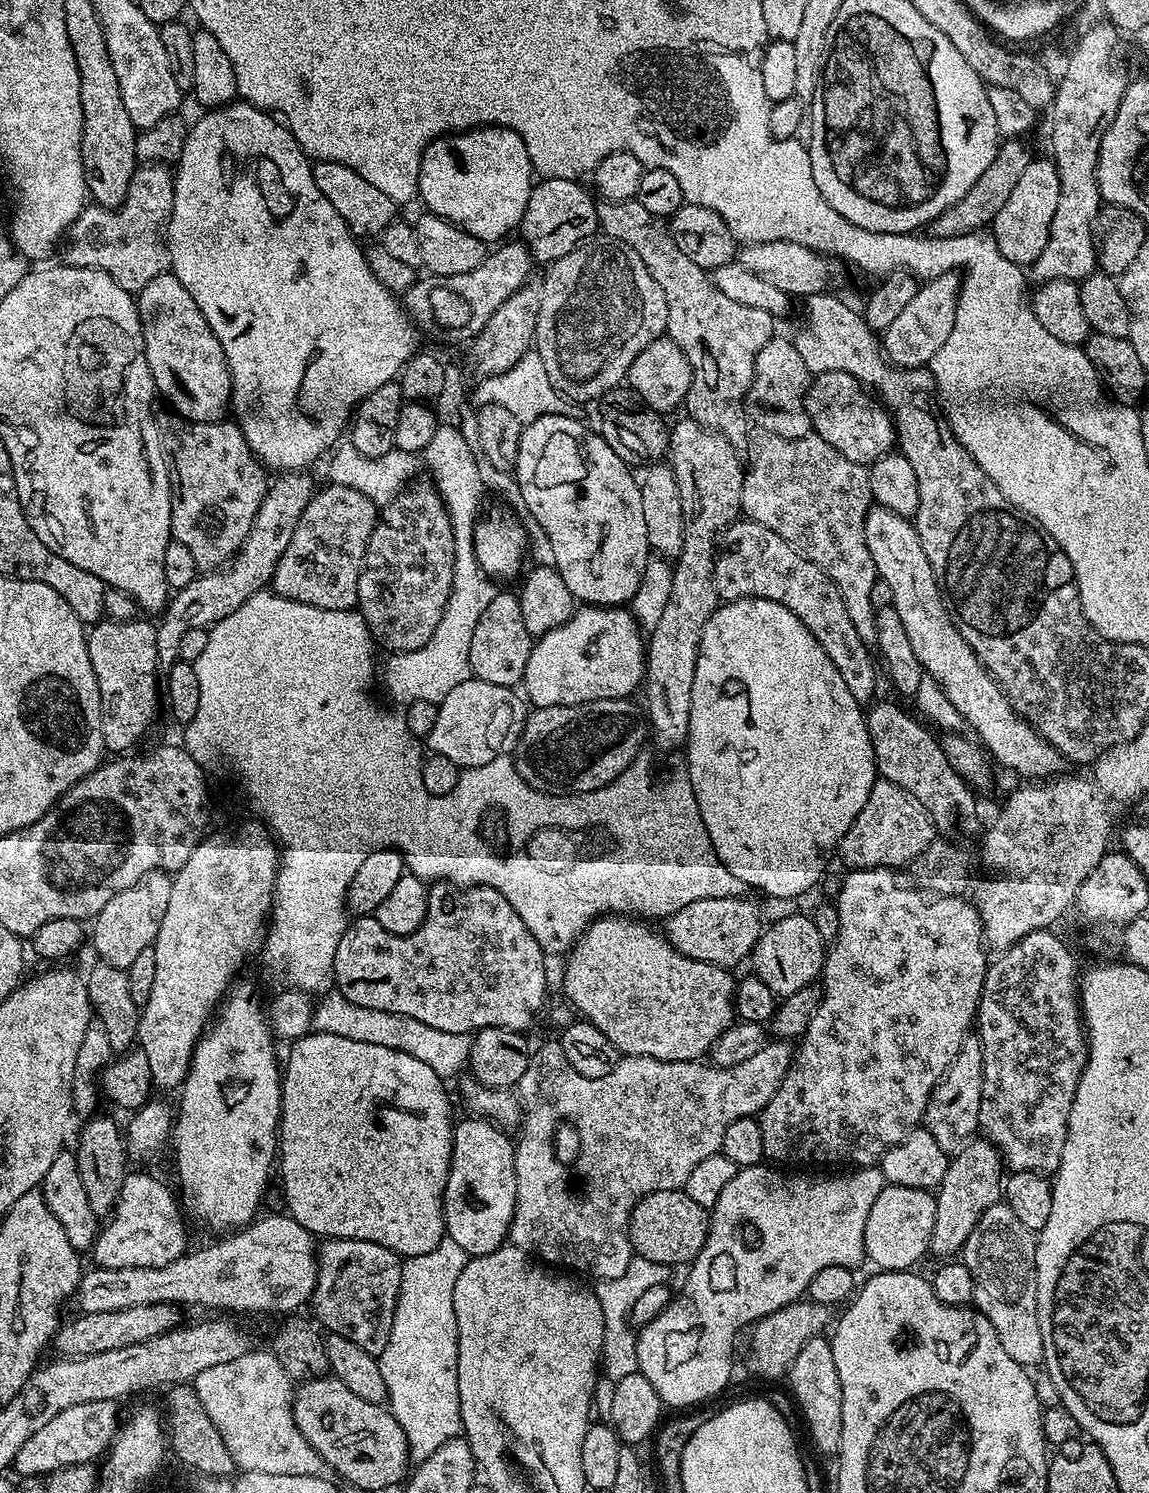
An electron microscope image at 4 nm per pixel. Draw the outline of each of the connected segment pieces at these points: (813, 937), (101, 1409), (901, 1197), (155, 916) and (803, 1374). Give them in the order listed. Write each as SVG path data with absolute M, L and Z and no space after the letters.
M811 915L787 916L771 921L760 933L760 941L750 957L751 971L766 982L777 997L783 998L821 979L825 955L826 941L818 934L818 926L814 926Z
M115 1400L78 1402L78 1406L70 1406L62 1410L62 1414L50 1418L42 1430L34 1430L34 1434L22 1442L22 1450L18 1450L14 1465L17 1477L44 1476L47 1472L57 1472L59 1468L99 1461L112 1447L122 1424L122 1416L120 1420L116 1408Z
M888 1184L874 1198L870 1218L866 1218L864 1251L877 1269L885 1272L902 1272L915 1269L916 1263L929 1255L934 1234L935 1195L929 1189L911 1184Z
M153 874L136 884L130 890L122 890L122 894L114 894L106 906L91 921L90 924L90 944L96 947L96 952L103 963L115 968L127 969L142 950L153 947L158 934L158 926L162 926L162 914L166 914L166 902L170 902L170 890L172 885L169 877L164 874Z
M823 1335L810 1338L802 1350L792 1360L792 1367L786 1373L786 1381L792 1387L792 1396L796 1399L796 1404L800 1407L800 1412L804 1415L804 1424L808 1427L808 1436L812 1439L812 1444L820 1452L839 1453L842 1442L842 1382L838 1382L838 1370L834 1367L834 1350L831 1339Z

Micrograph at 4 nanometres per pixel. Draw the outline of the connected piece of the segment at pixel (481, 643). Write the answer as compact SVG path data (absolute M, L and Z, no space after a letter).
M497 591L496 596L490 598L490 606L486 606L482 618L478 618L474 638L470 641L470 666L473 677L482 682L492 682L494 686L512 688L519 685L523 681L533 643L533 637L529 636L526 630L526 622L522 622L519 595L515 591Z

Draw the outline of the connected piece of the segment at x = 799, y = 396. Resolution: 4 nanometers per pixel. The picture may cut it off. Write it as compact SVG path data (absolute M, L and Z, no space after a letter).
M773 334L758 350L758 358L754 362L754 378L750 382L750 390L746 401L746 416L757 425L759 431L772 432L787 440L797 440L812 432L812 423L804 405L808 394L808 385L814 379L806 362L802 362L802 354L798 354L795 343L780 334Z

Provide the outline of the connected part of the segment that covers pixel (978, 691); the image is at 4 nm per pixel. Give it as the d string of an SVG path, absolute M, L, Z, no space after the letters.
M873 506L866 518L866 544L870 546L870 558L874 558L874 566L879 579L889 583L890 591L894 593L892 607L898 610L898 618L902 618L902 626L906 626L906 635L910 637L910 650L914 650L914 658L918 658L925 673L934 682L940 684L946 698L953 703L954 709L961 715L963 723L972 727L975 739L986 749L989 757L1001 769L1016 772L1020 778L1032 782L1043 782L1055 778L1065 771L1065 757L1055 748L1044 735L1037 732L1027 719L1019 716L1017 705L1013 704L1005 694L1000 683L988 673L988 668L976 656L976 651L962 638L962 634L952 622L952 614L946 597L940 591L940 581L934 574L930 558L926 558L926 550L922 550L922 542L918 538L913 521L907 516L894 514L894 510L886 510Z

